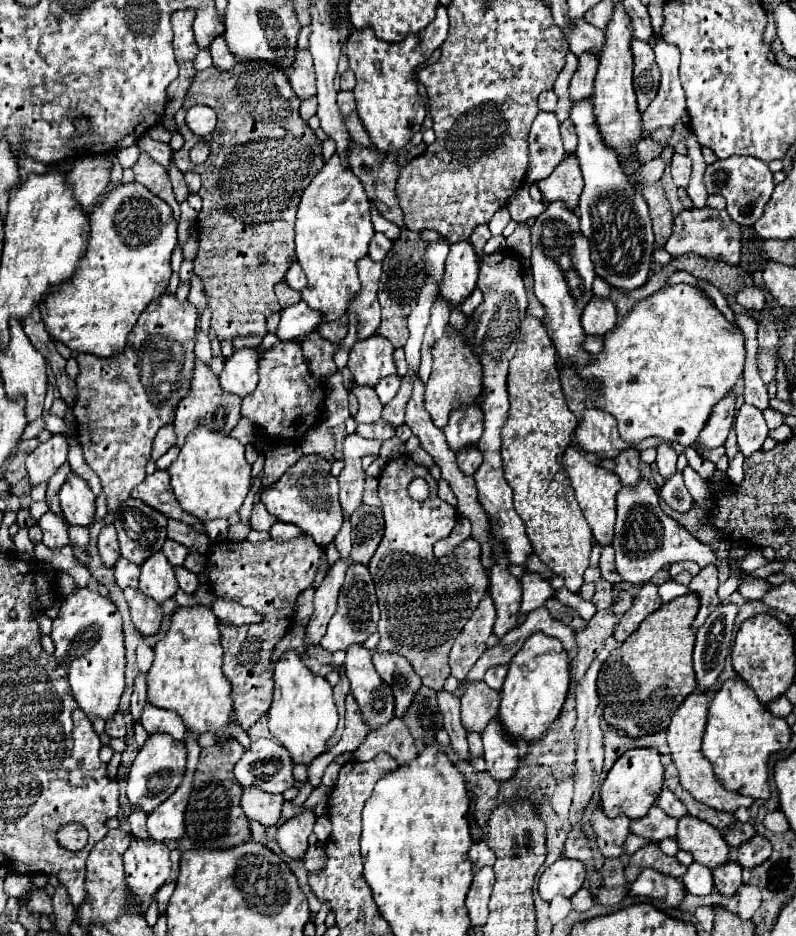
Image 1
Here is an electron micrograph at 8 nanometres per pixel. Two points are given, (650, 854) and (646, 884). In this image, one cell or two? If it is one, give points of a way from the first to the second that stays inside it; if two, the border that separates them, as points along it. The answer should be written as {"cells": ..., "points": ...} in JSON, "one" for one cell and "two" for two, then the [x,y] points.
{"cells":"two","points":[[628,884],[634,883],[639,878],[639,875],[648,868],[663,873],[663,875],[682,878]]}

